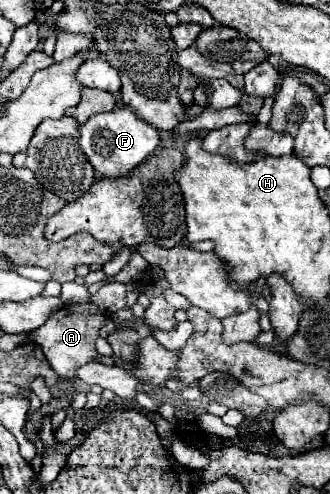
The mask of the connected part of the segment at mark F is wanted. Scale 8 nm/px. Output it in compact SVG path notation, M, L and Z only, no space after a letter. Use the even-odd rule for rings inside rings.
M128 107L94 115L88 123L80 125L80 147L88 155L94 171L104 177L120 177L130 173L158 147L158 143L160 133Z

